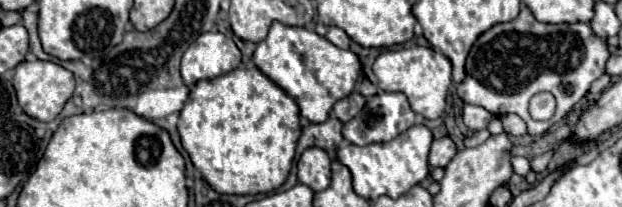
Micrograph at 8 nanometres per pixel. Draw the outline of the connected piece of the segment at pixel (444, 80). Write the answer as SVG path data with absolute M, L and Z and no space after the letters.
M413 46L413 48L385 50L377 56L373 72L379 80L379 88L387 92L403 92L413 112L425 118L439 118L443 114L447 102L447 90L451 84L451 64L435 48Z

